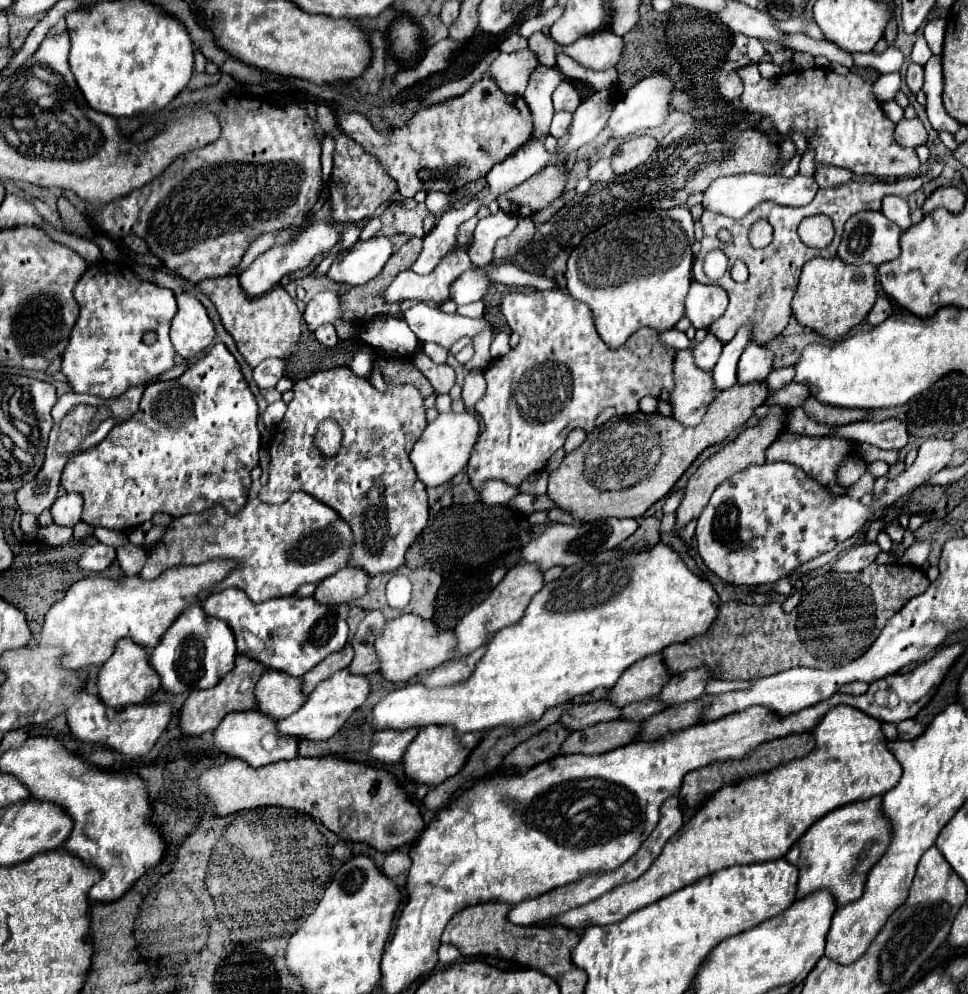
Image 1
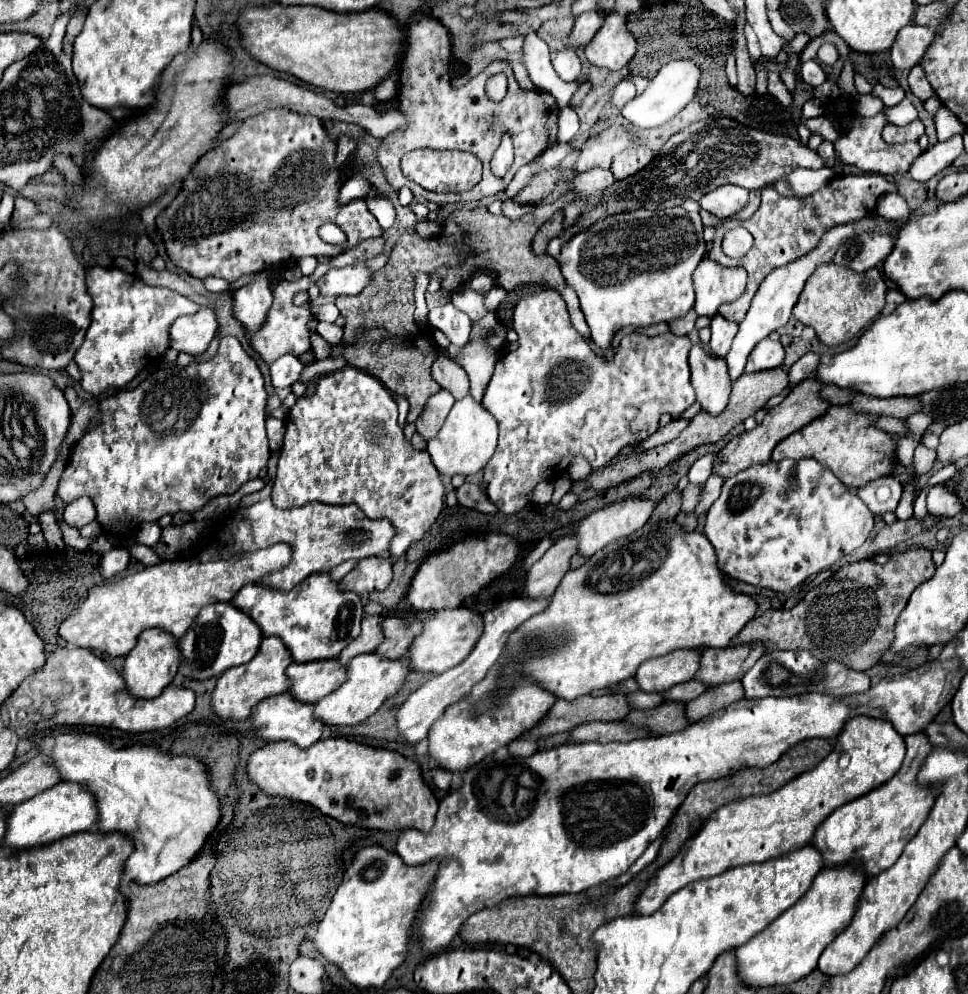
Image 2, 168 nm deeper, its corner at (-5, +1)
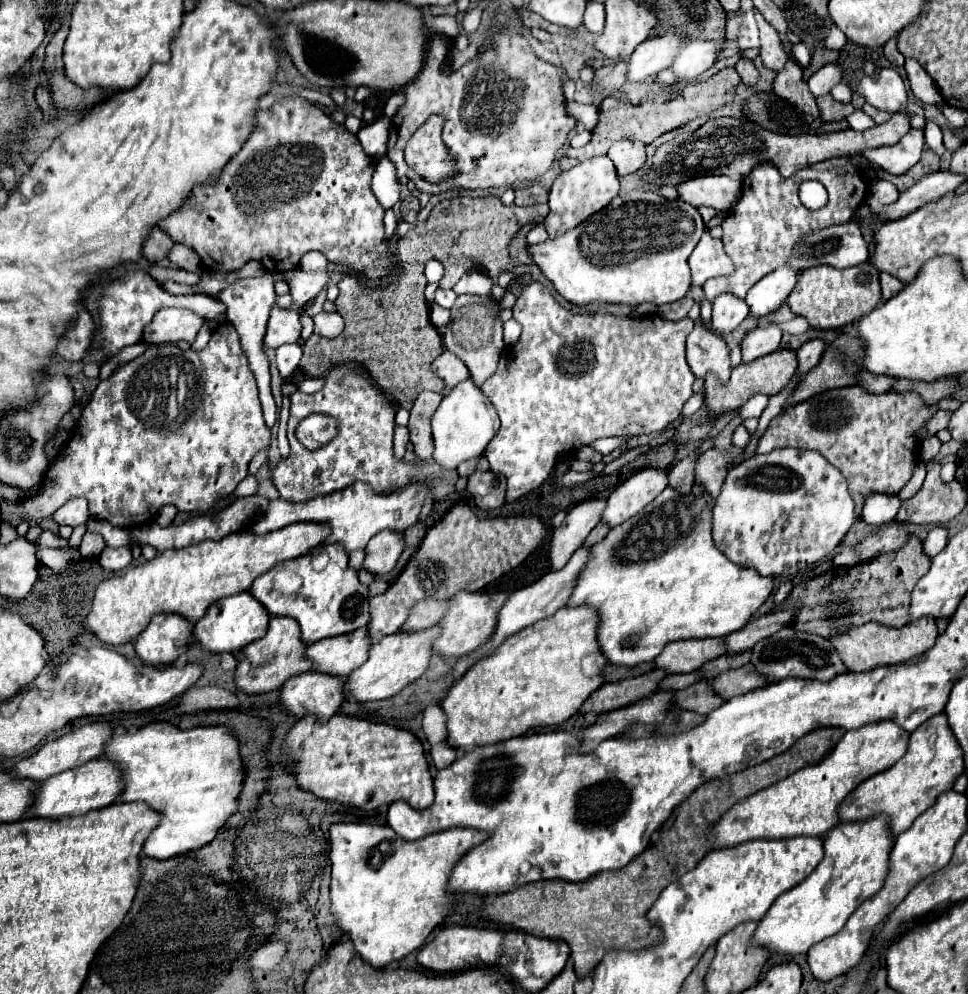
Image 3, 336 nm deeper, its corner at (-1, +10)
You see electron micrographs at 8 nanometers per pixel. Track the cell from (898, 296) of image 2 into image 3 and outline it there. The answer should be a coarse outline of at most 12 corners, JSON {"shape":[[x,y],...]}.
{"shape":[[887,272],[879,274],[883,300],[903,288],[903,282]]}

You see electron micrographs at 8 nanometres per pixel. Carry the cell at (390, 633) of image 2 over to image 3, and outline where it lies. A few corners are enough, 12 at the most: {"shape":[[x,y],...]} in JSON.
{"shape":[[423,600],[413,608],[403,632],[437,624],[449,600]]}

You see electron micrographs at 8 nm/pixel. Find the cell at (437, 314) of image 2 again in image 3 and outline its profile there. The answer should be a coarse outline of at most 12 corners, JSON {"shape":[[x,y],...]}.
{"shape":[[439,288],[435,302],[443,308],[451,308],[457,300],[453,290]]}

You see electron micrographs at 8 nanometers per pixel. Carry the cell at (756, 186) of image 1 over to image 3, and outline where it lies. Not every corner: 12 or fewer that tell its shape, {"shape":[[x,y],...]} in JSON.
{"shape":[[705,174],[679,184],[695,208],[731,210],[741,182]]}

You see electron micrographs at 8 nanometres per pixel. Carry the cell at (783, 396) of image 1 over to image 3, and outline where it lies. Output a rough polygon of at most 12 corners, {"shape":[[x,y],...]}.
{"shape":[[863,372],[859,384],[869,392],[887,392],[895,378]]}

